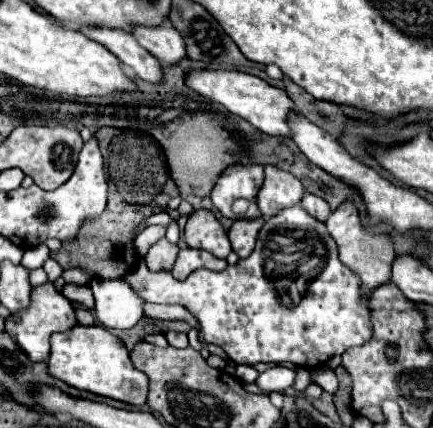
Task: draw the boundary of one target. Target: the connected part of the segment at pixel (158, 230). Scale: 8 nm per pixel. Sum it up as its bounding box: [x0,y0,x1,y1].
[137,225,166,257]

